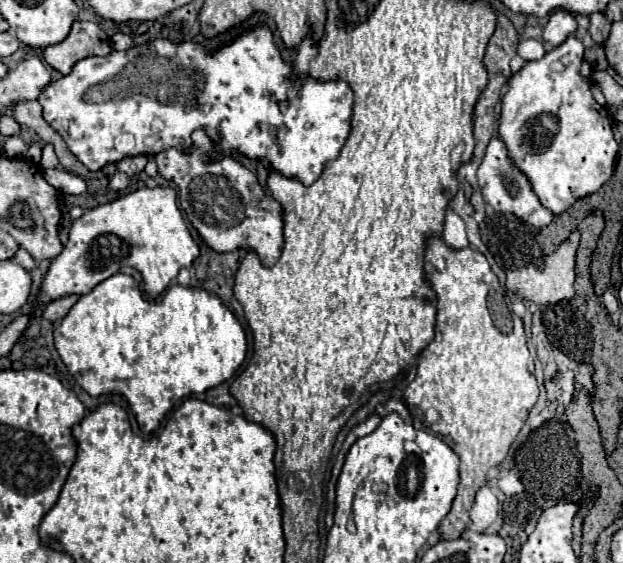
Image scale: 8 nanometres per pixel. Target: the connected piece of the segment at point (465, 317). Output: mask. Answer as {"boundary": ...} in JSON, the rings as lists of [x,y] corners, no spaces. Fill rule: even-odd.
{"boundary":[[[430,238],[424,262],[426,276],[438,296],[438,332],[436,338],[422,350],[422,362],[418,364],[416,378],[408,384],[402,396],[412,414],[420,414],[420,410],[430,408],[440,412],[440,420],[432,426],[426,426],[426,432],[432,430],[434,434],[438,434],[460,456],[458,496],[452,504],[450,514],[440,522],[438,528],[442,540],[456,540],[470,524],[468,512],[474,504],[478,488],[488,484],[490,468],[500,466],[506,458],[512,442],[516,440],[528,418],[530,408],[536,404],[540,390],[534,376],[534,360],[526,348],[522,320],[510,308],[506,308],[504,288],[500,286],[498,276],[492,272],[486,256],[474,252],[472,248],[452,250],[444,244],[442,238]]]}

